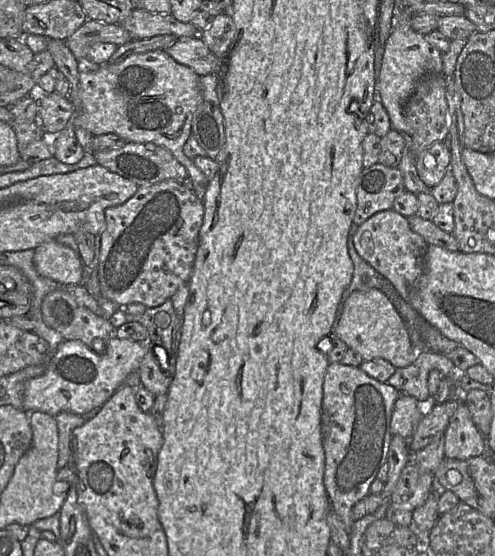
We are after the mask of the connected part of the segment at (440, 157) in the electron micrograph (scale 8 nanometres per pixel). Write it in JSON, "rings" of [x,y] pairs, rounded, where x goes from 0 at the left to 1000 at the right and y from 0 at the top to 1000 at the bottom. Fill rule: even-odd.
{"rings":[[[881,255],[842,279],[840,304],[869,338],[885,333],[909,300],[911,282],[899,255]]]}

